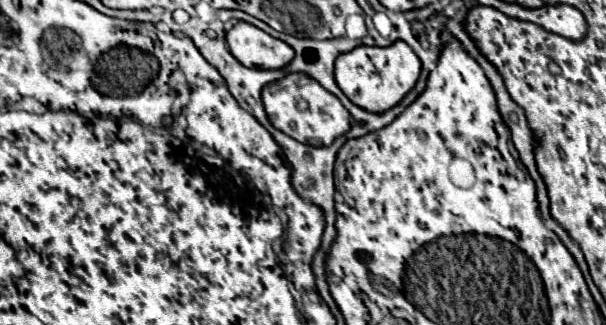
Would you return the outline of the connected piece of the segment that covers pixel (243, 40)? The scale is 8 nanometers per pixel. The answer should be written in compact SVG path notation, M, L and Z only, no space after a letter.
M238 21L226 33L226 41L228 41L230 53L244 67L280 69L280 67L286 67L296 55L294 49L288 47L284 41L274 39L272 35L244 21Z

